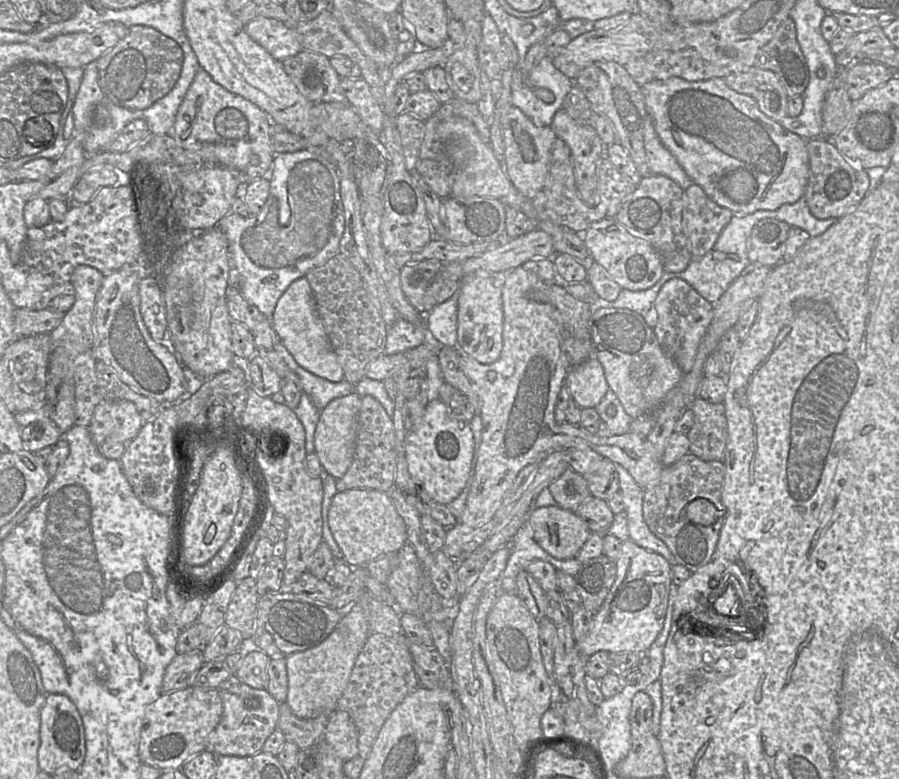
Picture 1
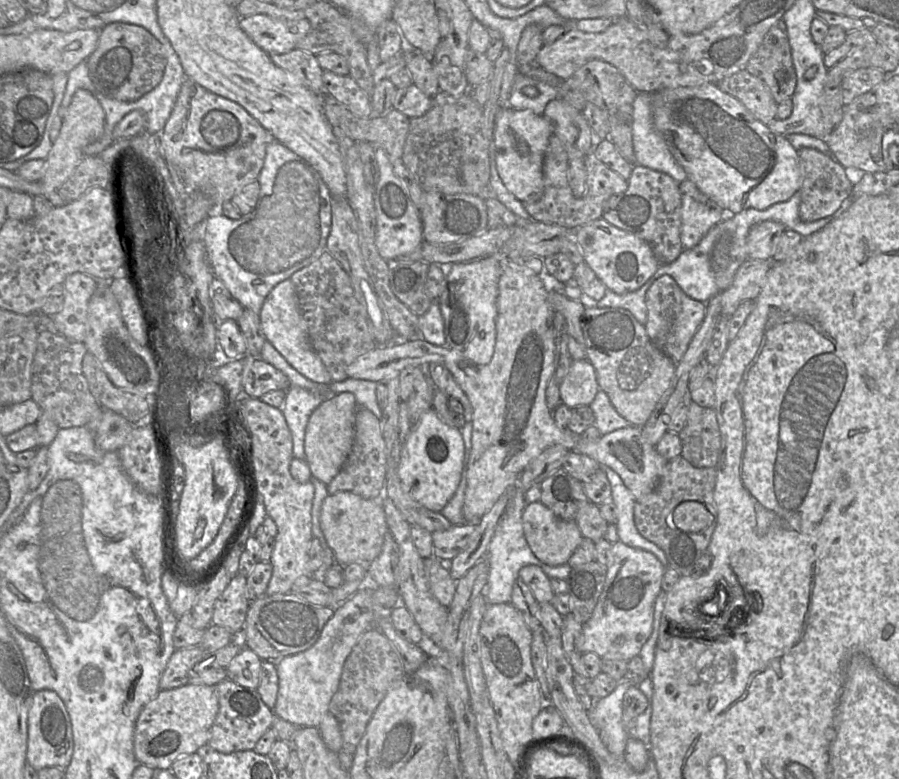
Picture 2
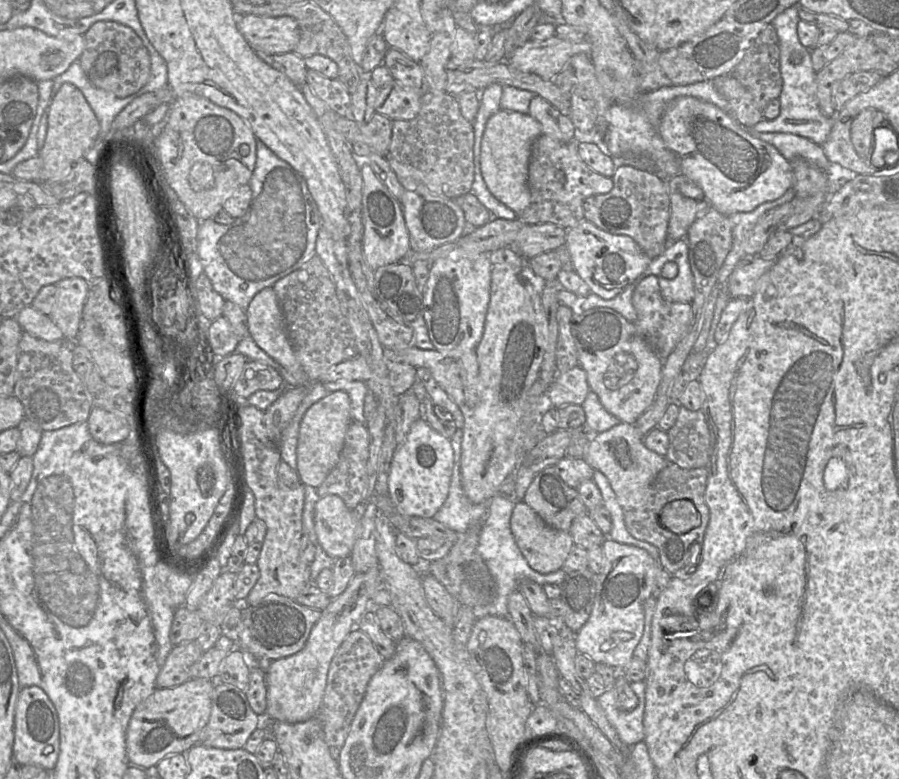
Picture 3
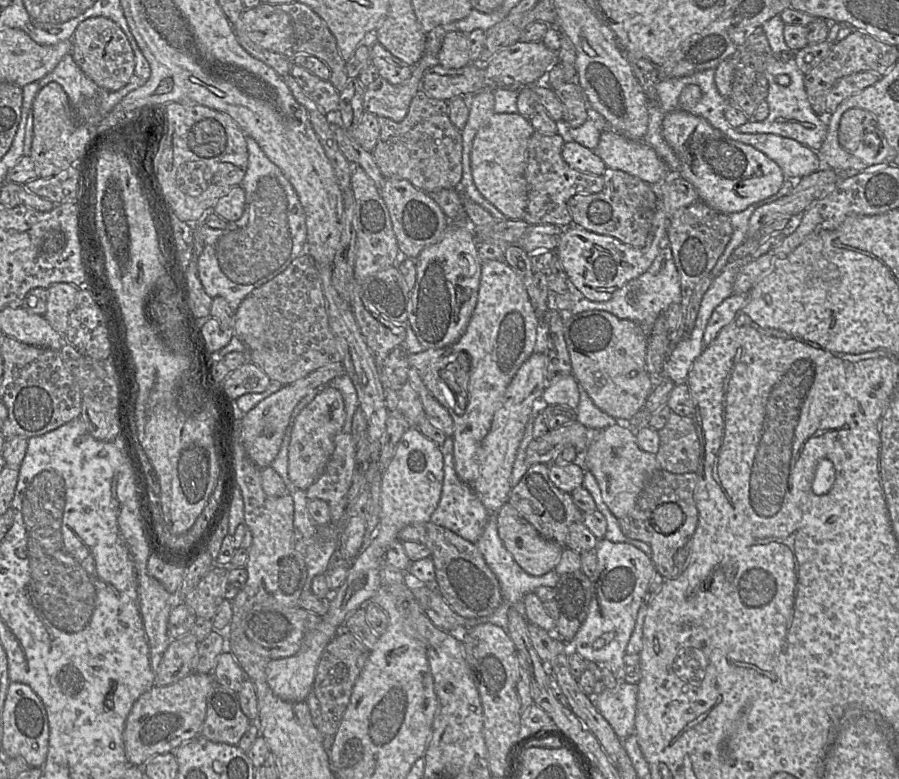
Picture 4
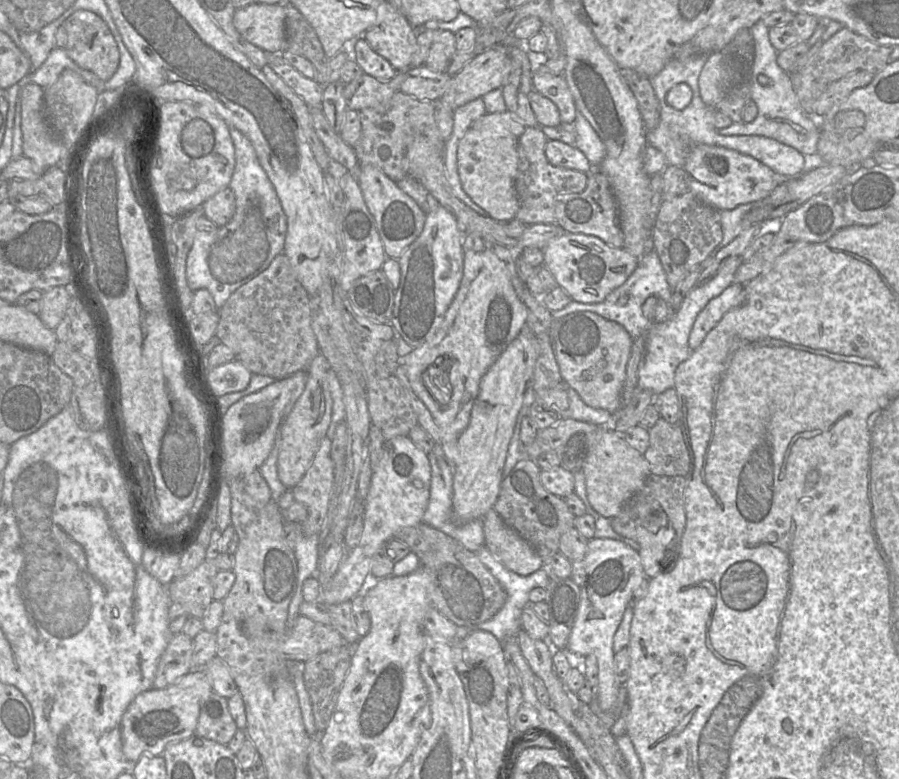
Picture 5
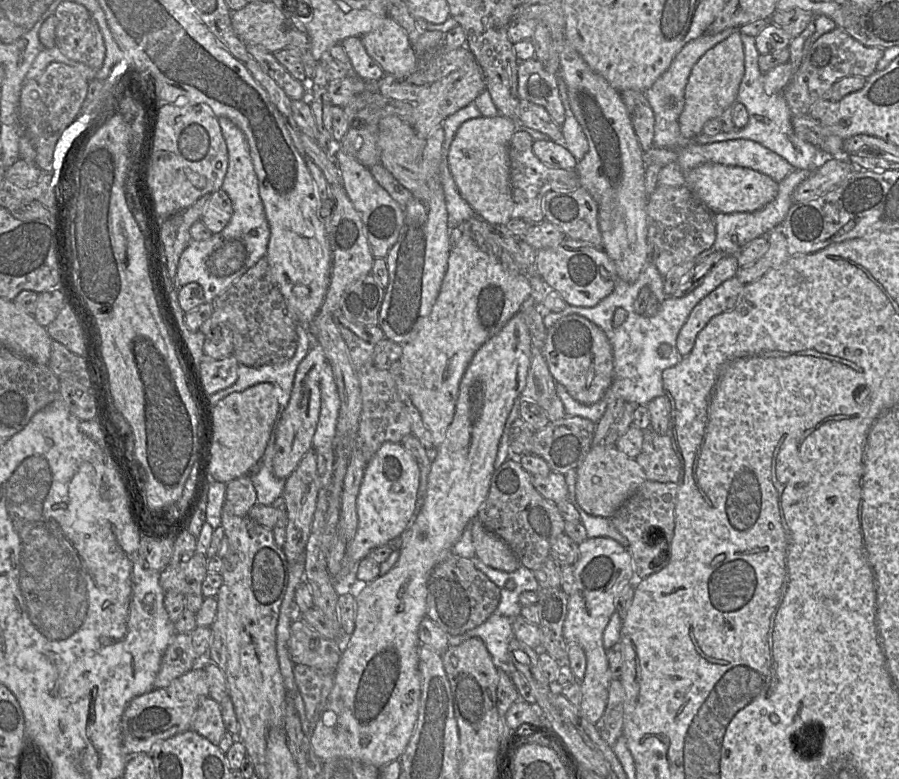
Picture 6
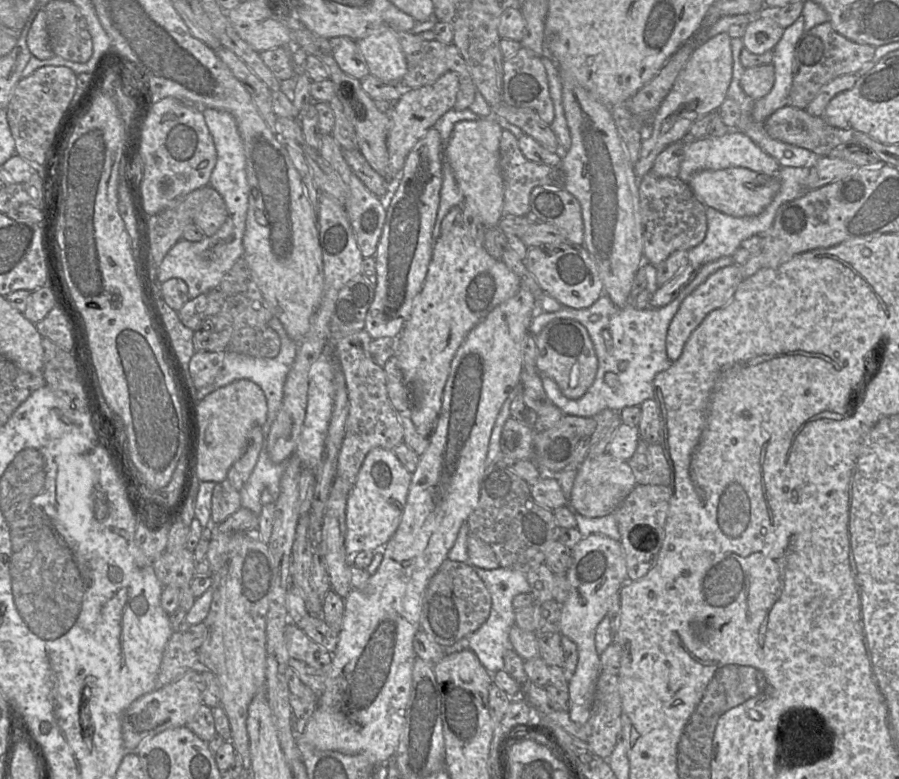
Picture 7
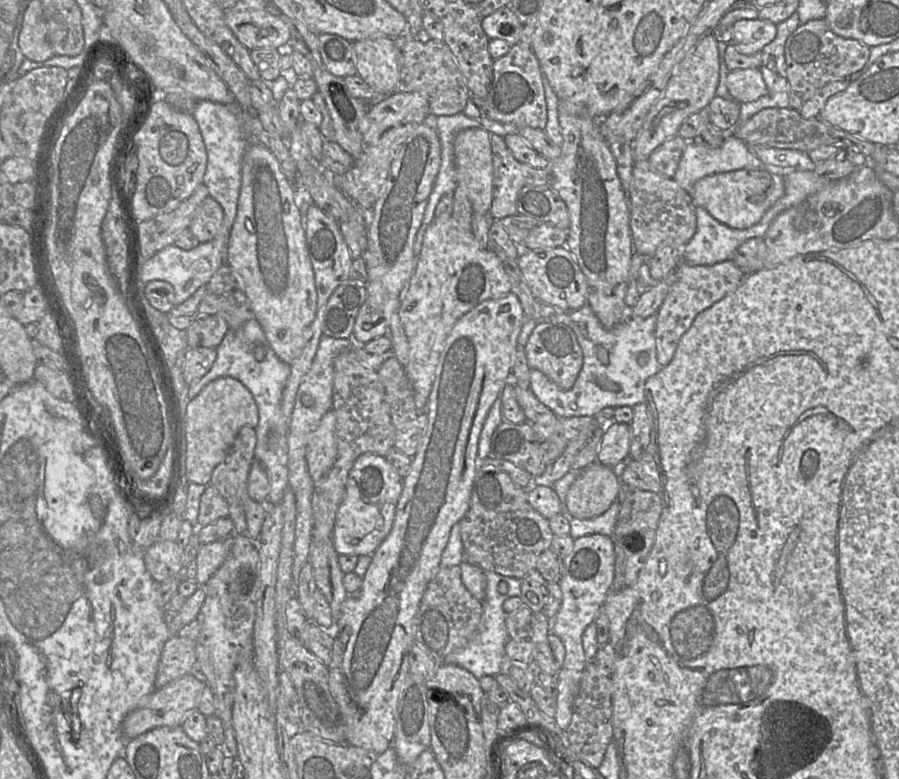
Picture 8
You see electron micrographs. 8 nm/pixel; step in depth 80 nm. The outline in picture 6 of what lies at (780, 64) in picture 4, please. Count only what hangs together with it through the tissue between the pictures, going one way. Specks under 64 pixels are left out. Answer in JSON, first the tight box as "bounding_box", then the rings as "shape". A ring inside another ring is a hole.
{"bounding_box":[690,34,819,171],"shape":[[[742,34],[741,36],[745,54],[745,73],[741,80],[737,101],[747,109],[748,123],[735,131],[719,132],[713,135],[706,133],[697,134],[690,139],[690,143],[709,144],[712,142],[749,139],[775,152],[784,158],[794,169],[814,171],[819,166],[819,150],[813,144],[799,138],[792,127],[790,110],[783,92],[768,95],[763,89],[763,72],[759,68],[758,58],[760,53],[755,44],[755,36]]]}

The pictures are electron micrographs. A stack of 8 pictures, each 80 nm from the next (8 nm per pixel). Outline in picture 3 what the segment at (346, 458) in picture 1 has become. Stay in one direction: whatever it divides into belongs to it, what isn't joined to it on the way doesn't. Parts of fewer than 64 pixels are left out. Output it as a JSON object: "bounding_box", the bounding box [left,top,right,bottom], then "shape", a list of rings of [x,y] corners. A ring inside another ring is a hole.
{"bounding_box":[295,390,352,488],"shape":[[[338,390],[329,392],[305,412],[299,427],[295,467],[302,485],[317,488],[337,464],[346,431],[352,422],[350,410],[348,393]]]}

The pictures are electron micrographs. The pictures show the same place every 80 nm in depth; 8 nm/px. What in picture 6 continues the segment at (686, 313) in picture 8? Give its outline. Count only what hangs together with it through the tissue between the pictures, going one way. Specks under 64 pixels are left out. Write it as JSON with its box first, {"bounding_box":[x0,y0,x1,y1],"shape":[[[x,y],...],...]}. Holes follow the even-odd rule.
{"bounding_box":[677,276,744,356],"shape":[[[734,276],[704,297],[690,312],[677,337],[677,349],[687,356],[695,344],[699,332],[714,316],[735,307],[744,285]]]}

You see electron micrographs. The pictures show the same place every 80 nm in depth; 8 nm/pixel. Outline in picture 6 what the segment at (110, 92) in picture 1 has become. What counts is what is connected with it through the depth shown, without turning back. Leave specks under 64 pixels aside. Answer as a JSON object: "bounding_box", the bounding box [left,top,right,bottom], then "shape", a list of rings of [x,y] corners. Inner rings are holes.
{"bounding_box":[54,2,106,70],"shape":[[[75,2],[61,3],[54,14],[57,18],[55,29],[56,47],[69,59],[89,66],[93,70],[102,68],[106,48],[97,22],[89,11]]]}

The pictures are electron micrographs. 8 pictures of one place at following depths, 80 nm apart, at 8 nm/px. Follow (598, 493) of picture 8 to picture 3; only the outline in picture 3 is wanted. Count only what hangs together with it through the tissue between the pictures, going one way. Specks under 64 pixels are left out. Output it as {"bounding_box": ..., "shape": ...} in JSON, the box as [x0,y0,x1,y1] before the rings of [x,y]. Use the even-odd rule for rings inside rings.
{"bounding_box":[583,423,668,515],"shape":[[[620,423],[607,431],[594,434],[583,452],[583,459],[609,480],[624,515],[626,511],[631,511],[632,506],[638,506],[650,497],[656,477],[668,465],[664,456],[644,445],[645,435],[633,424]]]}

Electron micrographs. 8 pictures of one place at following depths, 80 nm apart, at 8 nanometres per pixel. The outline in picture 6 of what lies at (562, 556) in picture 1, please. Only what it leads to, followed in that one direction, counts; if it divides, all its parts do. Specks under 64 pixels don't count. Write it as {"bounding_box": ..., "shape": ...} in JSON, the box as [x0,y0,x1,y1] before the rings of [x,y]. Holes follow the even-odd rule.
{"bounding_box":[472,518,522,572],"shape":[[[475,518],[472,523],[472,541],[477,558],[487,566],[505,572],[514,572],[522,566],[500,537],[488,531],[479,519]]]}

